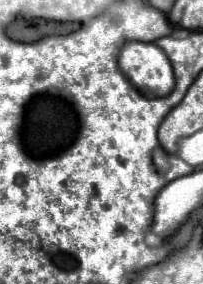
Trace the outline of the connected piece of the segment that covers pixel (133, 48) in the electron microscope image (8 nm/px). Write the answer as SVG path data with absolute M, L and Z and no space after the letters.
M127 43L119 55L119 67L143 95L167 97L175 87L171 61L155 43Z

